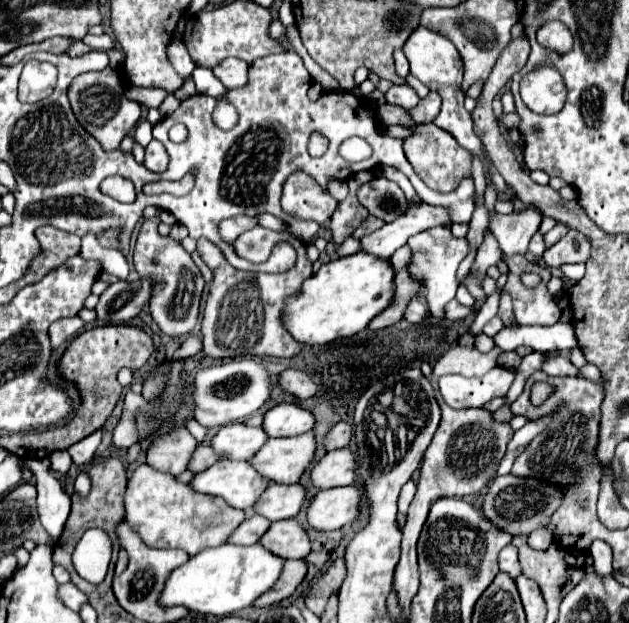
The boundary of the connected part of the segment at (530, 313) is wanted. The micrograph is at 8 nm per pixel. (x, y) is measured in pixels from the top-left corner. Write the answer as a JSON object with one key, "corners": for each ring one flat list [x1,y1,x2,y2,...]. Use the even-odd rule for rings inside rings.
{"corners":[[512,255,508,259,510,265,510,275,504,287,498,287,496,281,492,281,490,277,484,279,482,287,486,293,510,293,512,301,514,301,514,317,518,321,518,325,554,325,558,323,558,319,562,317,562,309,558,307,558,303,554,301,554,297,546,291,546,283,552,277,550,267,546,265,530,265,524,255],[522,271,534,271,542,277,542,285,538,285,538,289,524,289,522,283,518,281]]}

